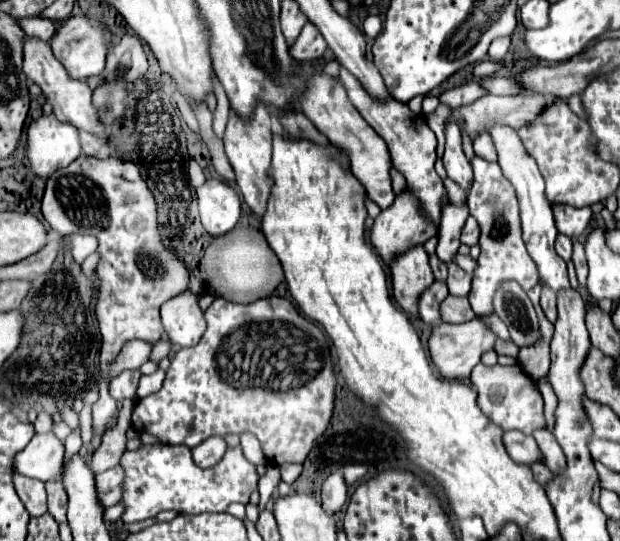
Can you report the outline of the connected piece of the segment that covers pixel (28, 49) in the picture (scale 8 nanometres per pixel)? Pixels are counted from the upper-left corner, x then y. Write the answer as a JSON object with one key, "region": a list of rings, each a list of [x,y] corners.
{"region":[[[30,37],[24,39],[24,73],[28,79],[42,87],[46,99],[52,103],[54,113],[60,121],[68,121],[74,127],[80,127],[82,131],[92,131],[92,135],[100,135],[100,139],[104,141],[108,139],[108,131],[104,131],[104,127],[96,127],[96,111],[92,111],[92,89],[84,81],[72,79],[68,75],[62,63],[54,57],[50,43]]]}

